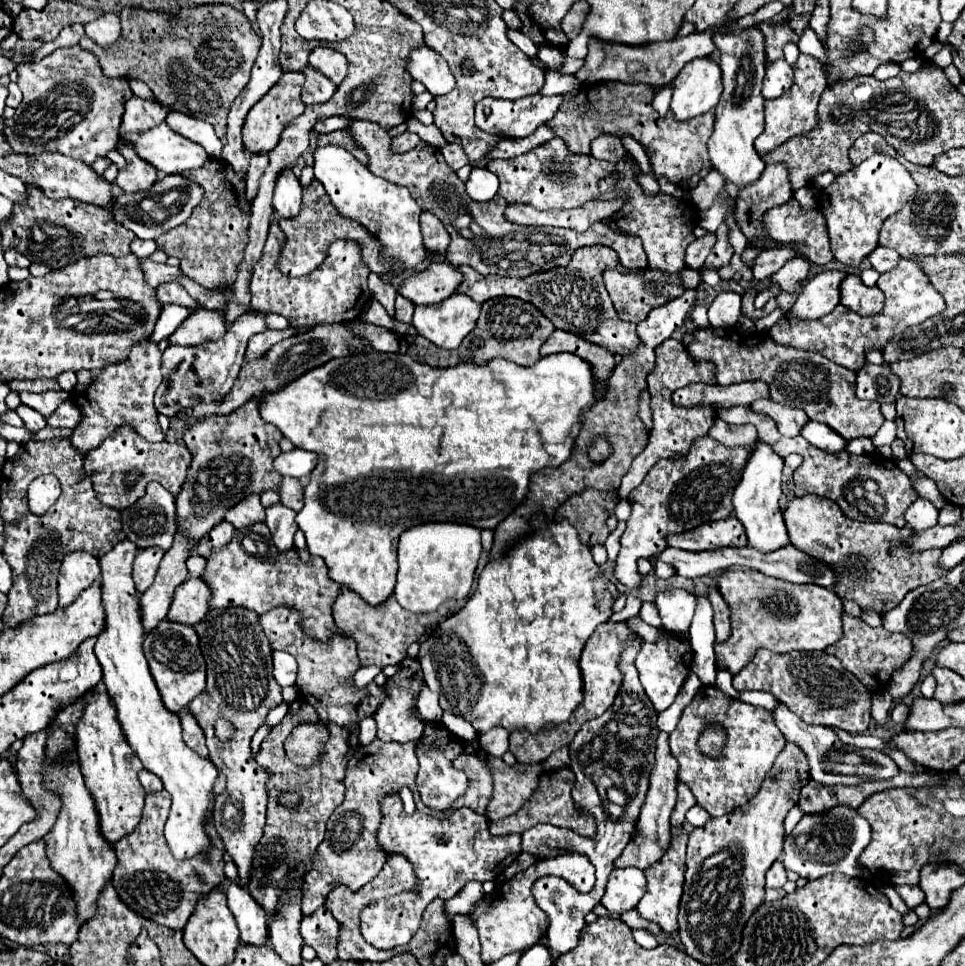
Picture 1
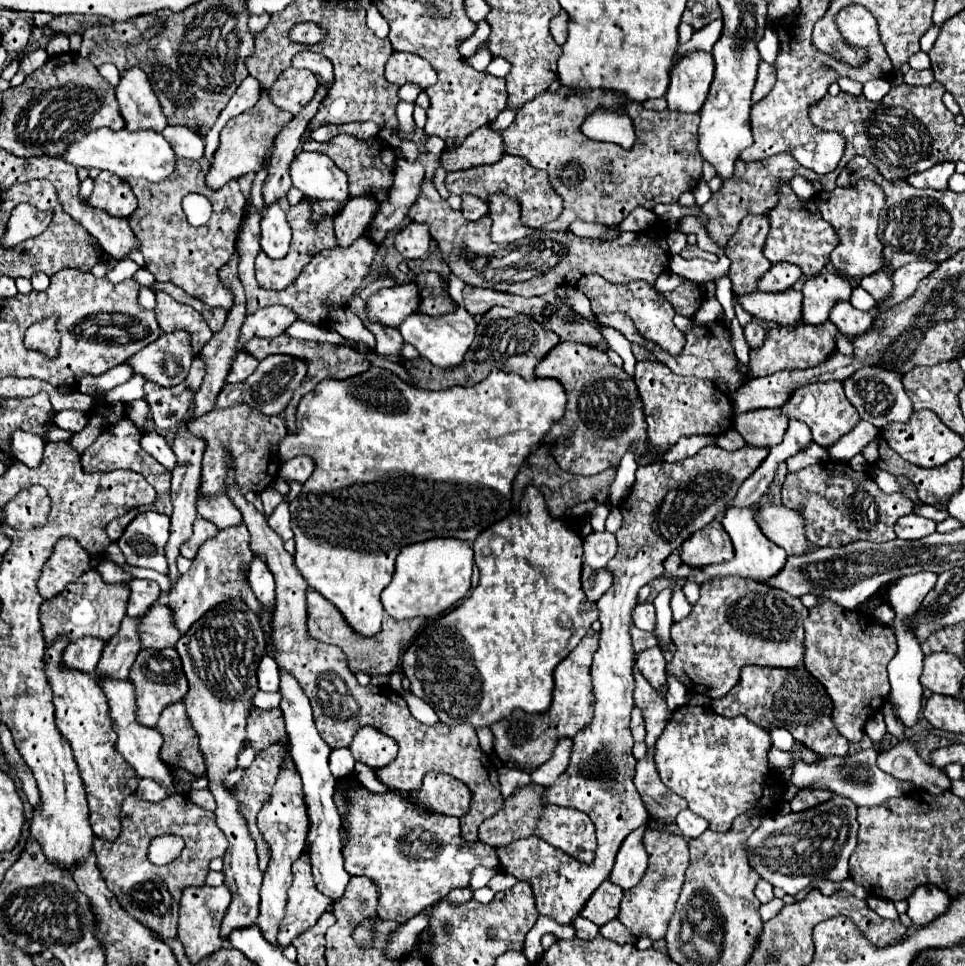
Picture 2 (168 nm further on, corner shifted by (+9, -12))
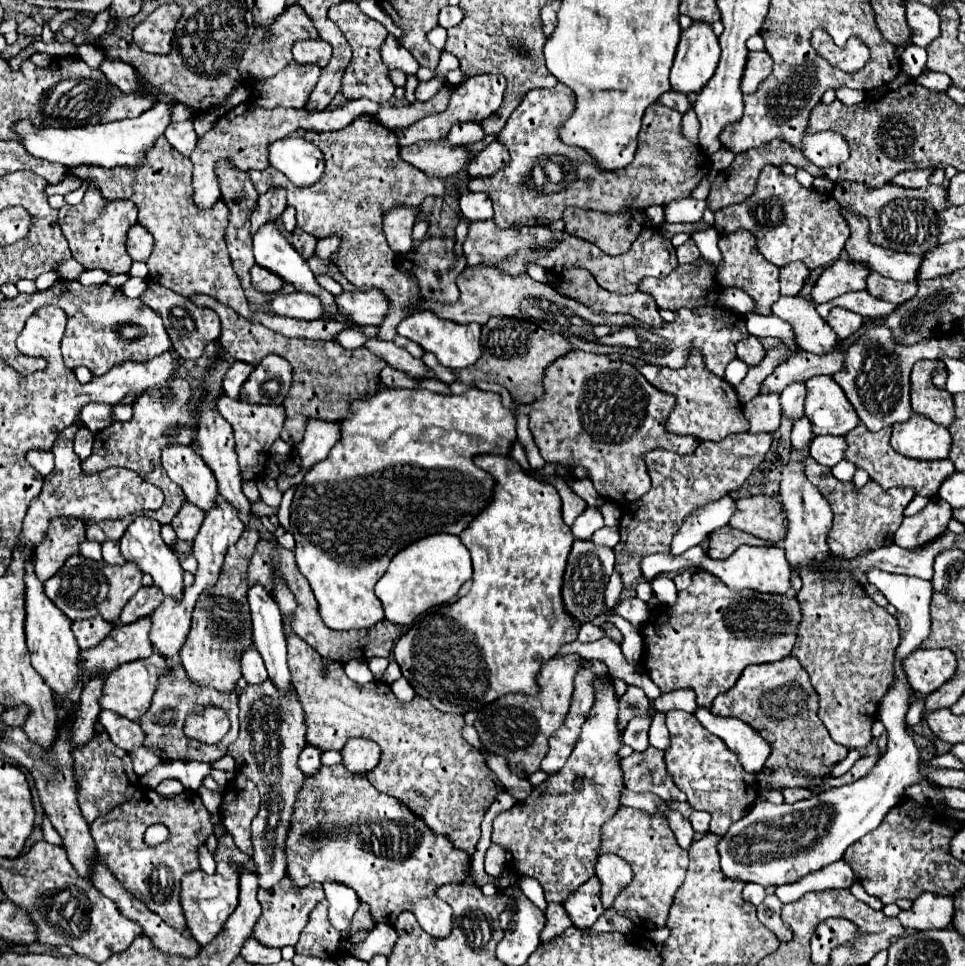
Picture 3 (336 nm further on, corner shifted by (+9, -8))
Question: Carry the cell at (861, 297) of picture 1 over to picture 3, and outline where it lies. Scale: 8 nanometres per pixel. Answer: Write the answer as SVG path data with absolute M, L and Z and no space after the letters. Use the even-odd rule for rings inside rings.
M832 308L830 316L828 316L828 324L838 334L838 338L848 338L862 326L862 322L864 322L864 318L860 314L850 312L846 308Z

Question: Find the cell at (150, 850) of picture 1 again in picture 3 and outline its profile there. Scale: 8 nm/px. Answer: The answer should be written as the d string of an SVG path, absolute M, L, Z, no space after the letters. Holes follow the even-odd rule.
M138 788L132 800L116 806L104 818L90 824L96 842L98 858L108 866L116 880L152 912L156 912L168 926L184 932L184 914L180 908L180 878L200 868L198 848L212 836L212 816L204 808L194 790L184 790L176 798L162 798L150 788ZM152 824L164 824L170 830L170 842L158 848L144 846L144 832Z

